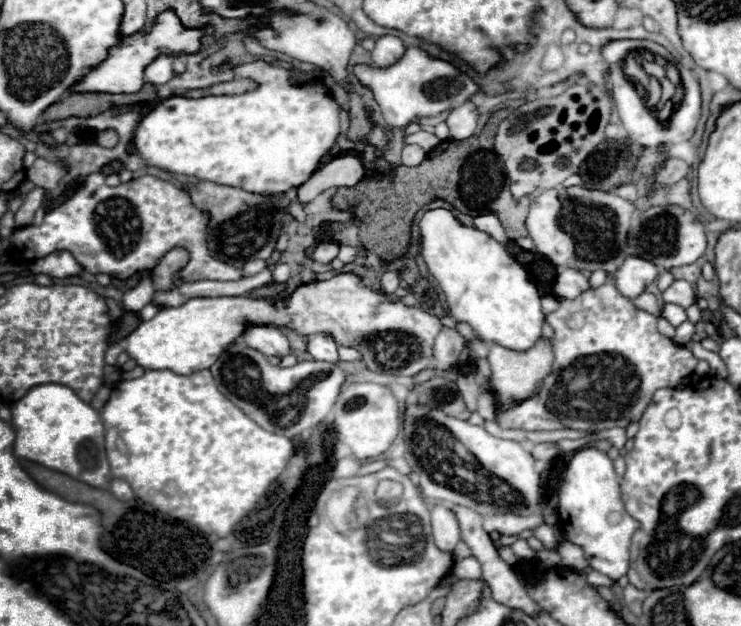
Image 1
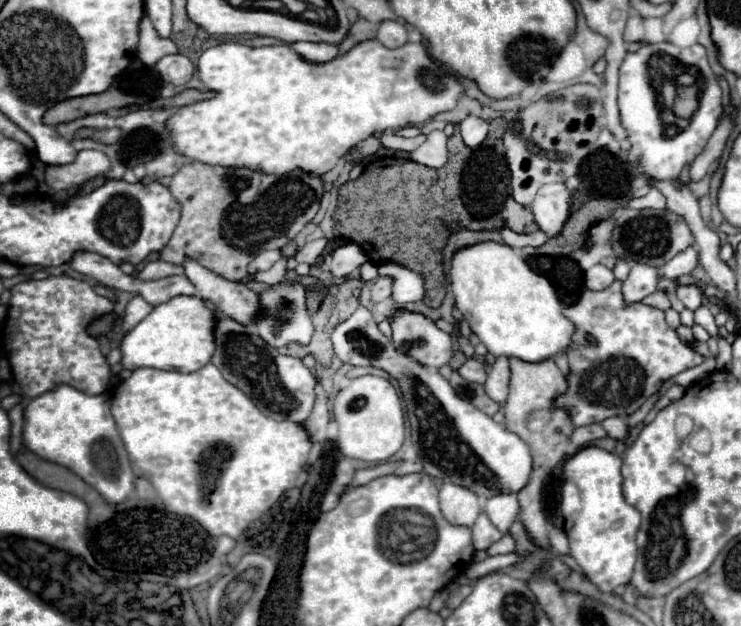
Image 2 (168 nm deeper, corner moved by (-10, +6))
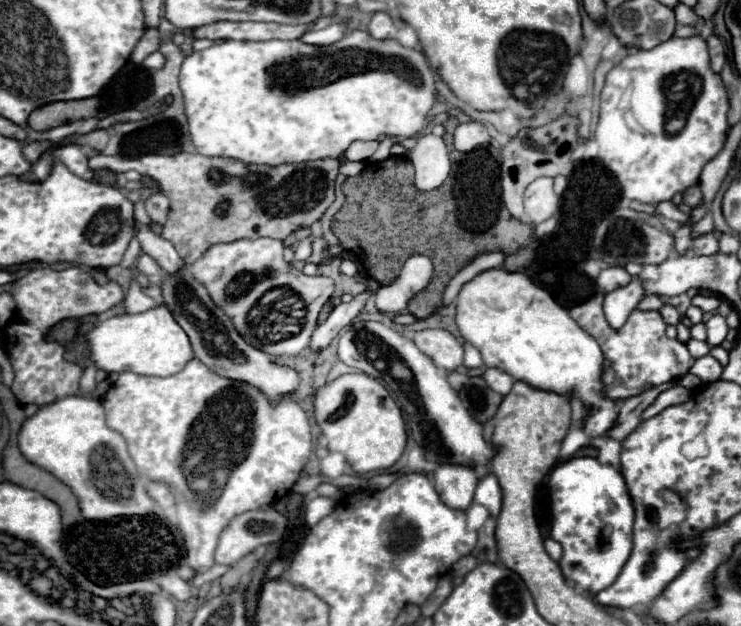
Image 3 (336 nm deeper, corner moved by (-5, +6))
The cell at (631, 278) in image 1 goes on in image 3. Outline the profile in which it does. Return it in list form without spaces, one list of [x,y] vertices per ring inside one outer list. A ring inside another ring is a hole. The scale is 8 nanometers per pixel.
[[[637,278],[619,290],[607,292],[605,300],[603,300],[603,314],[609,322],[609,326],[615,330],[621,328],[623,322],[627,322],[629,314],[637,308],[641,298],[643,298],[643,286]]]

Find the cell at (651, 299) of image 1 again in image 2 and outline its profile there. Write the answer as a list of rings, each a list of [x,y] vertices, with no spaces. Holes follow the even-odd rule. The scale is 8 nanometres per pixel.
[[[656,290],[650,296],[646,296],[642,302],[648,304],[648,306],[654,306],[654,308],[660,308],[660,310],[668,310],[670,308],[670,300],[668,300],[666,292],[660,292],[660,290]]]

